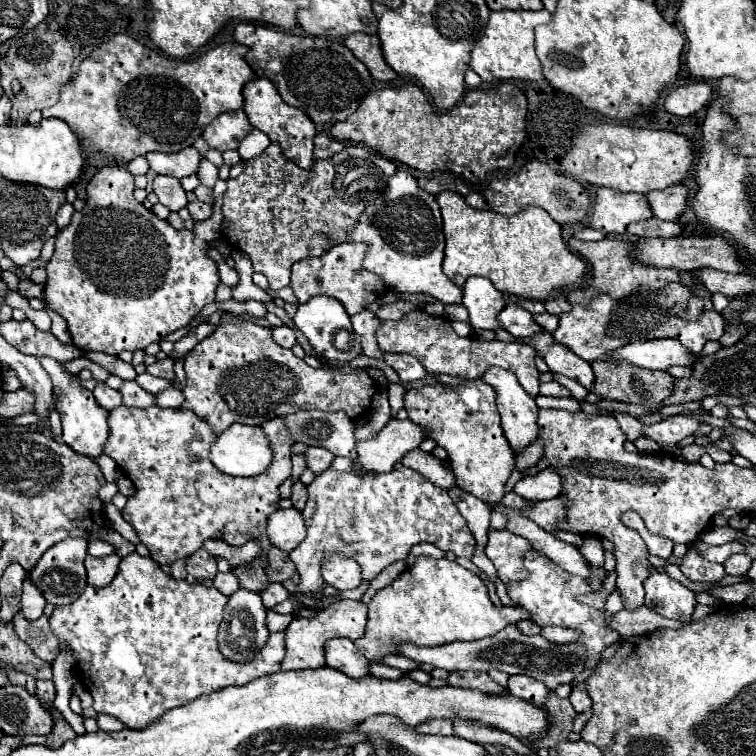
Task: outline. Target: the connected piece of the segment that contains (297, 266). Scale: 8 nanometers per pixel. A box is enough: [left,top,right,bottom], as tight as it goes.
[290,242,388,316]

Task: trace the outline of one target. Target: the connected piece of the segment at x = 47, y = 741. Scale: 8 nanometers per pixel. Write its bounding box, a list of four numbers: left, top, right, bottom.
[22,710,76,748]

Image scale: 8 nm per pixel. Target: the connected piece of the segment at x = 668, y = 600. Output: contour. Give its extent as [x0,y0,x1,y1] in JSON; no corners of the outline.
[644,570,696,620]

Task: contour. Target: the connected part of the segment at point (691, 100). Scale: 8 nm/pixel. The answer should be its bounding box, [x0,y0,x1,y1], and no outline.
[664,82,712,116]

